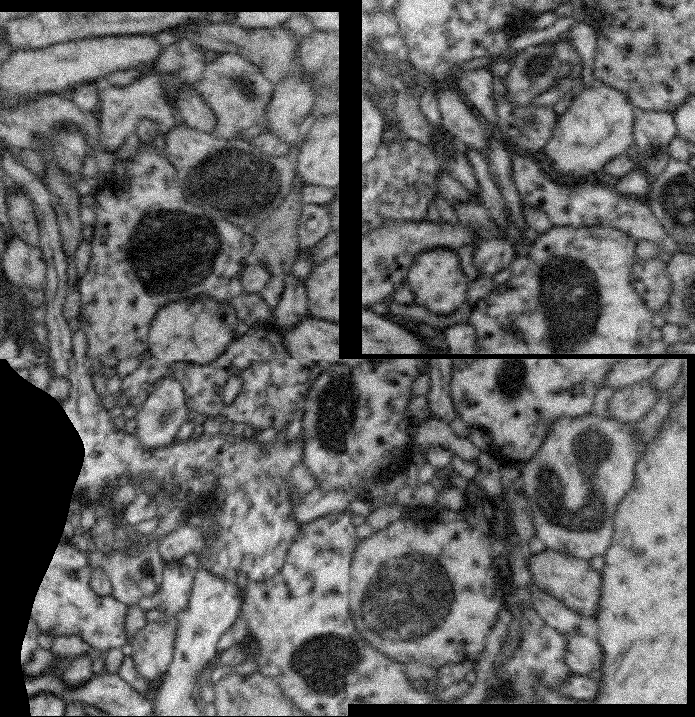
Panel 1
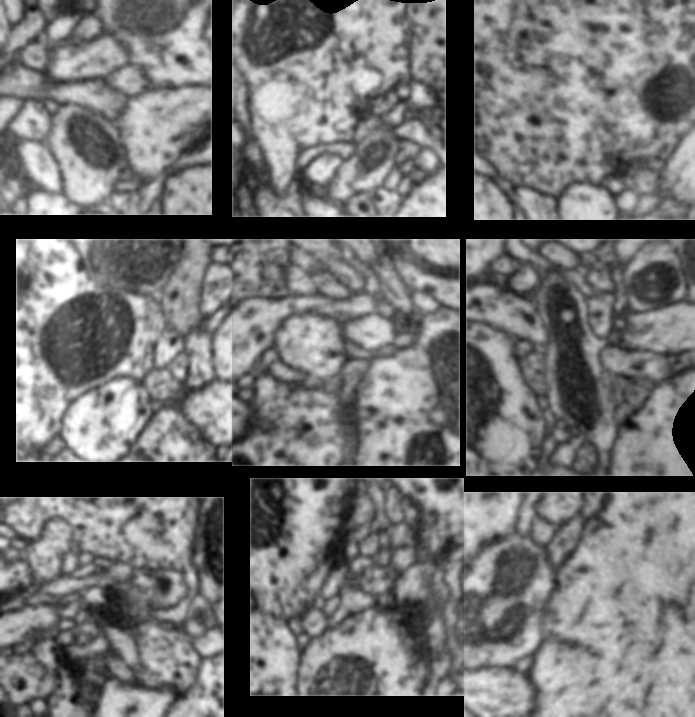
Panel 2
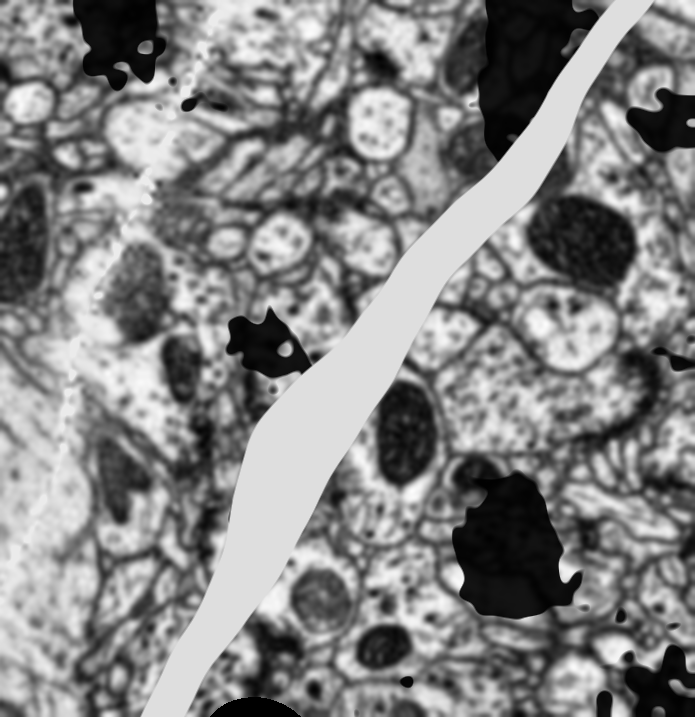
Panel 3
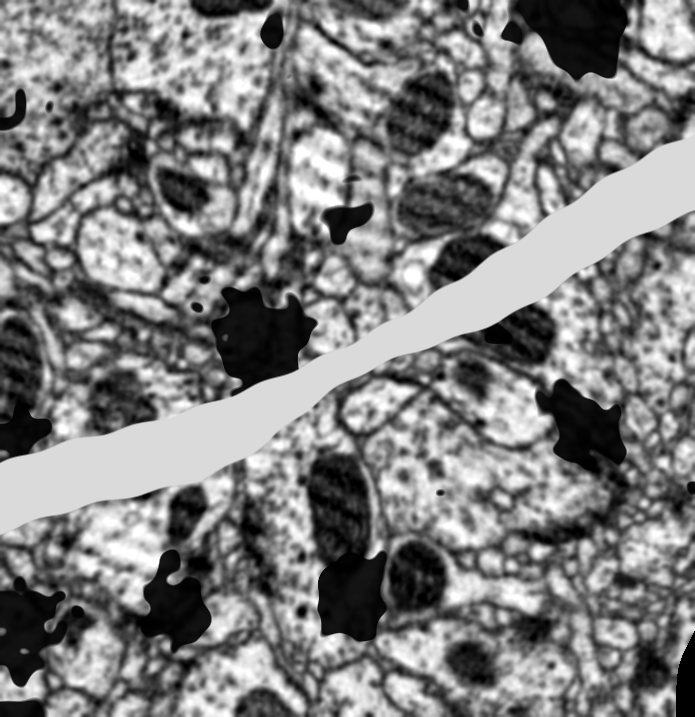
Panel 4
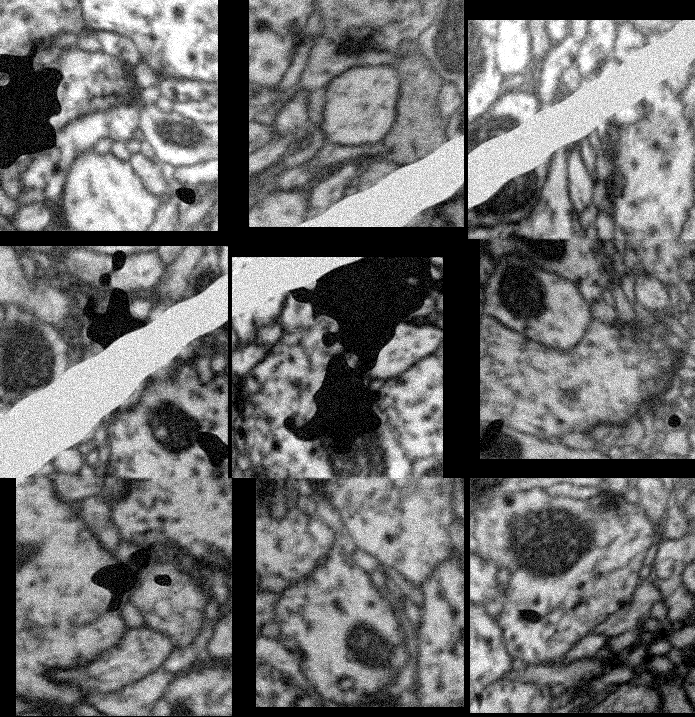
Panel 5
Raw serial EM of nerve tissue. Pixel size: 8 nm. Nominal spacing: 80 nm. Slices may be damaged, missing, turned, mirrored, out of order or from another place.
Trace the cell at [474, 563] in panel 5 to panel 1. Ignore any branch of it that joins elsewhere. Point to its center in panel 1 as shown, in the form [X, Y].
[213, 608]

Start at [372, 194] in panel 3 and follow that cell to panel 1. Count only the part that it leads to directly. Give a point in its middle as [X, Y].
[315, 221]

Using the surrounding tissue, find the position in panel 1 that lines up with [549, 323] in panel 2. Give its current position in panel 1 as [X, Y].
[667, 227]

